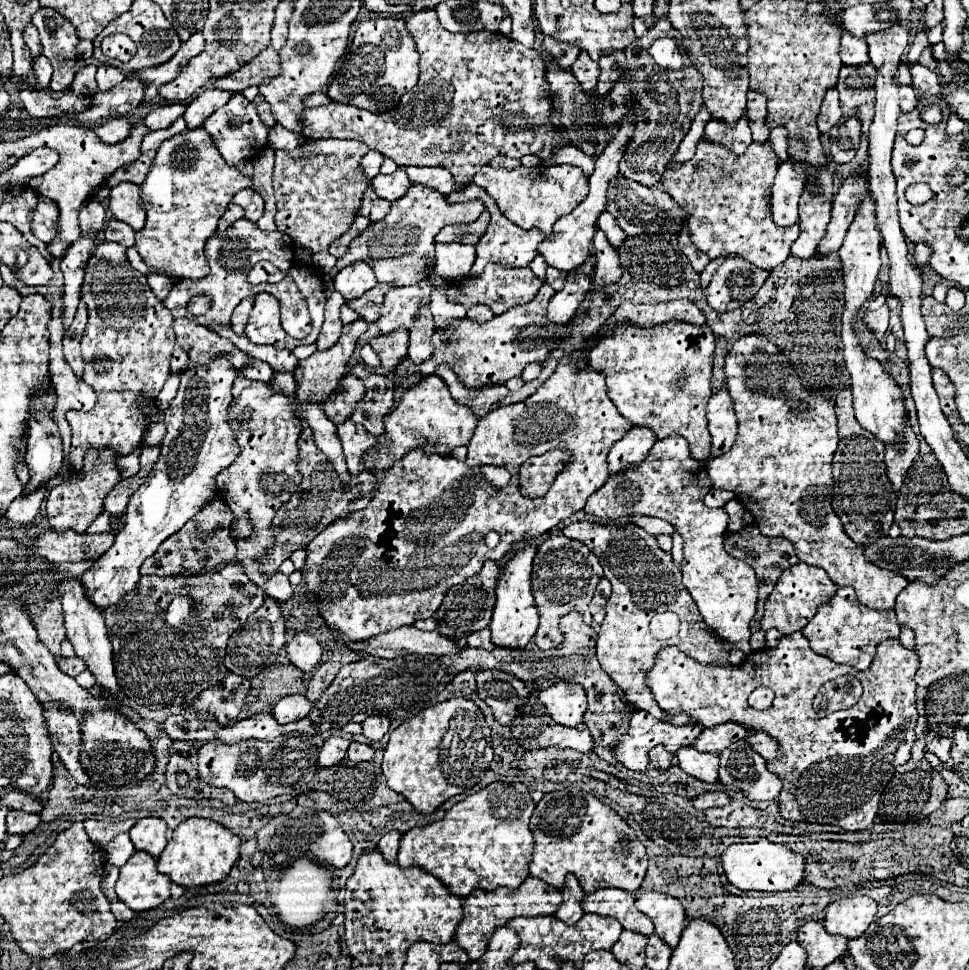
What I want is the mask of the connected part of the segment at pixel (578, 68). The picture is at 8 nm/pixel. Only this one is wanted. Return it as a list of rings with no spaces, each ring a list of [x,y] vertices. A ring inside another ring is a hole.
[[[580,51],[576,63],[570,67],[570,71],[578,79],[578,83],[582,85],[582,89],[586,89],[586,91],[594,89],[594,85],[598,81],[598,75],[600,75],[598,63],[594,63],[584,51]]]

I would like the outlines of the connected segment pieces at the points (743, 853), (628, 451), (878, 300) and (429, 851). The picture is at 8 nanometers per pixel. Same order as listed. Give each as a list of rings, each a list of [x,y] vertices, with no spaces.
[[[760,837],[756,843],[730,845],[722,853],[722,867],[726,879],[742,891],[788,891],[802,883],[806,859],[782,843],[772,843],[766,837]]]
[[[632,427],[608,453],[610,477],[618,475],[620,471],[632,469],[640,461],[644,461],[654,443],[656,443],[656,435],[652,429]]]
[[[880,293],[878,297],[874,297],[864,313],[864,321],[868,323],[868,327],[876,333],[878,341],[882,341],[884,333],[888,331],[888,321],[890,321],[890,307],[888,307],[888,295]]]
[[[494,781],[488,787],[480,789],[478,793],[468,795],[464,801],[456,803],[450,811],[446,811],[444,819],[434,821],[426,827],[414,827],[400,839],[398,851],[398,865],[410,867],[418,865],[438,877],[454,895],[466,897],[472,889],[494,891],[496,887],[510,887],[516,889],[528,877],[528,863],[532,859],[532,831],[528,827],[530,817],[534,813],[534,801],[530,791],[524,783],[508,783],[508,781]]]

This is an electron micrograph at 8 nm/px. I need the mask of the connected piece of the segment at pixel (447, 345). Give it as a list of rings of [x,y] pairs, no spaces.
[[[542,285],[538,297],[526,305],[514,305],[514,309],[494,315],[490,321],[478,323],[474,319],[464,317],[450,329],[450,333],[442,333],[442,329],[434,329],[432,345],[434,357],[426,359],[420,365],[420,375],[430,375],[442,363],[448,363],[470,387],[492,385],[492,383],[506,383],[514,375],[522,375],[526,363],[542,363],[550,351],[558,347],[558,343],[570,333],[566,325],[552,325],[546,319],[548,299],[554,295],[554,289]]]

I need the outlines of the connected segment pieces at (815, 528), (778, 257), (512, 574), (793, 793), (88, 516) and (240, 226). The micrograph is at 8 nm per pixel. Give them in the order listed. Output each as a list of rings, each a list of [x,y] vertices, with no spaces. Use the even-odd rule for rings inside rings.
[[[750,333],[734,341],[724,361],[724,373],[726,387],[734,401],[734,411],[738,417],[738,437],[732,449],[726,451],[722,457],[708,459],[706,473],[712,479],[712,485],[716,489],[732,491],[754,515],[756,525],[764,535],[786,537],[788,541],[792,541],[796,557],[800,561],[822,567],[836,585],[854,587],[858,601],[872,609],[892,609],[898,593],[908,585],[908,581],[898,573],[878,569],[878,565],[866,561],[864,545],[854,543],[844,533],[844,527],[832,509],[832,455],[838,447],[834,419],[836,393],[816,387],[804,387],[788,355],[760,333]]]
[[[702,137],[690,161],[670,161],[670,165],[666,165],[662,173],[662,189],[670,193],[686,213],[690,213],[690,221],[686,221],[684,227],[694,245],[710,259],[740,255],[756,267],[772,271],[786,261],[790,245],[800,233],[798,223],[778,227],[772,221],[770,191],[778,165],[780,161],[770,141],[752,141],[744,155],[734,155],[724,145],[714,145]]]
[[[526,545],[524,549],[518,549],[514,553],[514,557],[510,557],[498,573],[496,605],[494,605],[494,613],[492,613],[492,621],[490,621],[492,643],[498,647],[526,647],[538,629],[540,615],[536,611],[534,597],[532,597],[532,561],[534,561],[534,555],[536,555],[536,547]]]
[[[798,631],[782,637],[774,649],[756,651],[754,655],[746,657],[738,667],[700,665],[698,661],[684,655],[678,647],[666,647],[658,653],[654,665],[646,671],[646,685],[650,687],[656,703],[668,713],[684,711],[704,727],[736,721],[746,725],[746,729],[750,731],[762,729],[768,735],[776,737],[782,745],[782,757],[768,761],[768,769],[776,773],[784,783],[782,793],[778,797],[780,815],[784,819],[830,823],[846,831],[864,831],[872,825],[878,813],[878,799],[882,795],[882,789],[888,785],[894,769],[910,759],[910,749],[916,741],[914,727],[918,721],[918,711],[914,695],[914,675],[918,671],[918,663],[918,653],[914,649],[904,647],[900,639],[886,639],[882,641],[882,645],[878,645],[872,665],[866,671],[856,671],[852,667],[838,665],[822,655],[816,655],[808,647],[806,637]],[[846,671],[850,673],[850,677],[856,677],[862,683],[864,697],[846,711],[836,711],[828,713],[826,717],[818,717],[812,699],[828,679],[842,677],[846,675]],[[760,685],[774,691],[774,703],[766,711],[756,711],[746,703],[748,695]]]
[[[88,449],[84,457],[84,467],[80,471],[74,469],[74,479],[64,479],[60,485],[50,489],[50,495],[46,497],[46,517],[52,529],[64,531],[74,529],[78,533],[86,533],[90,523],[104,511],[102,501],[104,497],[114,489],[114,485],[122,479],[122,473],[116,465],[116,459],[120,453],[114,453],[110,449]]]
[[[242,217],[240,221],[236,221],[234,225],[230,225],[224,233],[214,233],[204,247],[204,253],[208,257],[210,263],[210,273],[204,279],[198,281],[176,281],[172,285],[170,295],[164,299],[164,305],[172,311],[172,315],[178,317],[186,317],[186,319],[194,319],[196,323],[208,327],[210,321],[220,321],[224,325],[230,323],[232,311],[234,307],[246,299],[246,297],[254,297],[258,293],[256,285],[252,285],[248,281],[248,271],[262,259],[274,263],[280,271],[288,271],[294,265],[294,243],[290,241],[290,237],[282,231],[262,231],[258,229],[256,223],[248,221],[246,217]],[[206,293],[212,297],[212,309],[202,315],[202,317],[192,317],[186,311],[186,305],[190,301],[192,295],[200,295]]]

